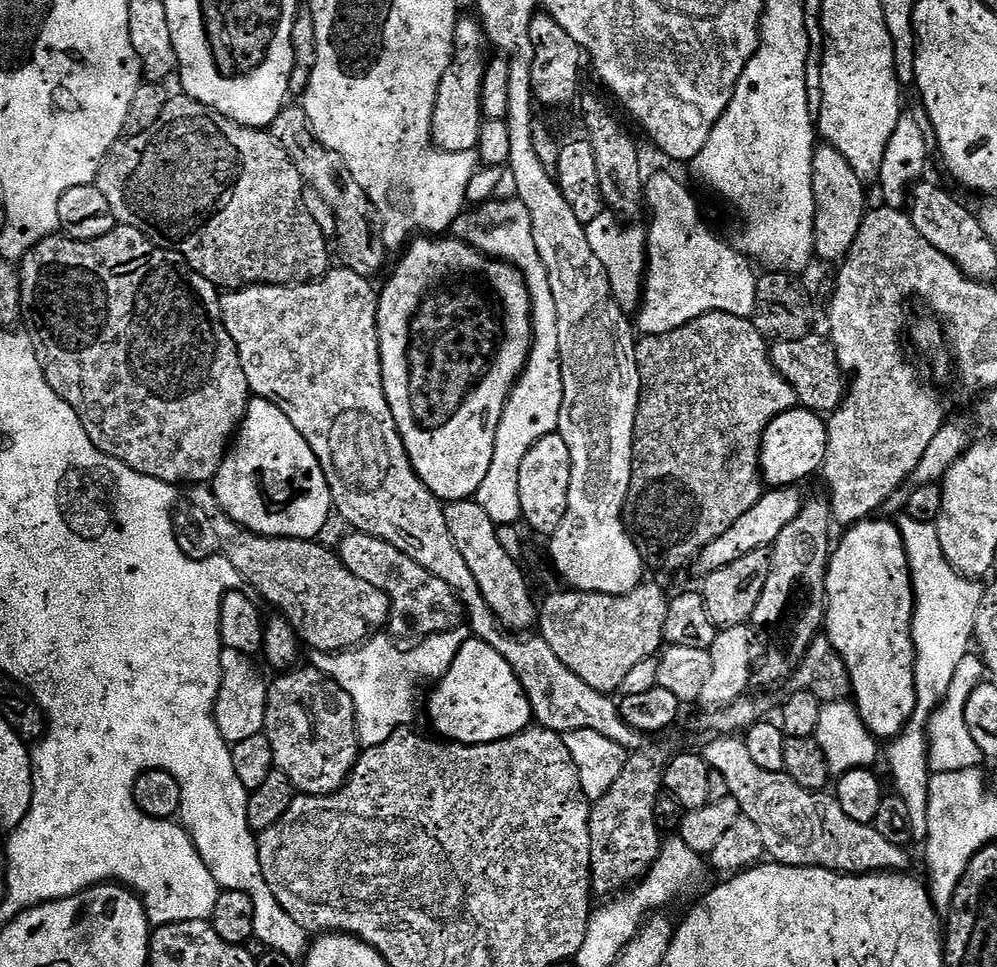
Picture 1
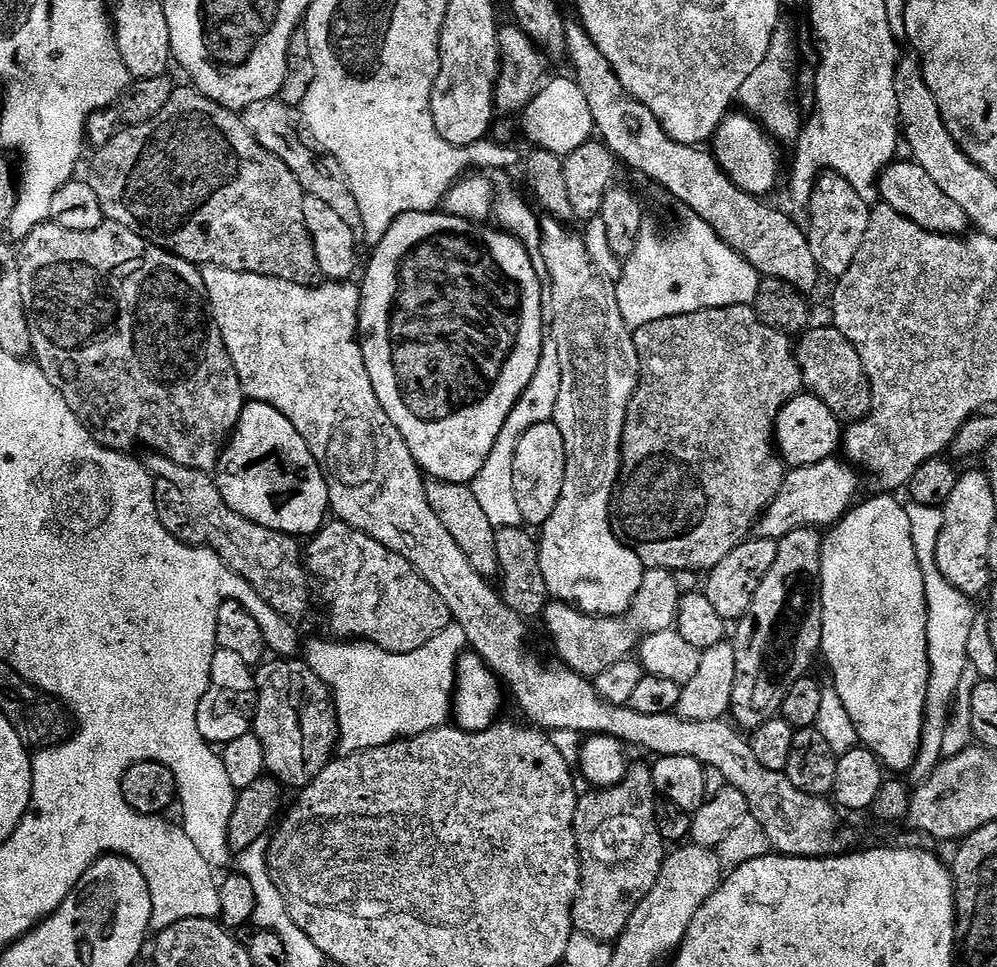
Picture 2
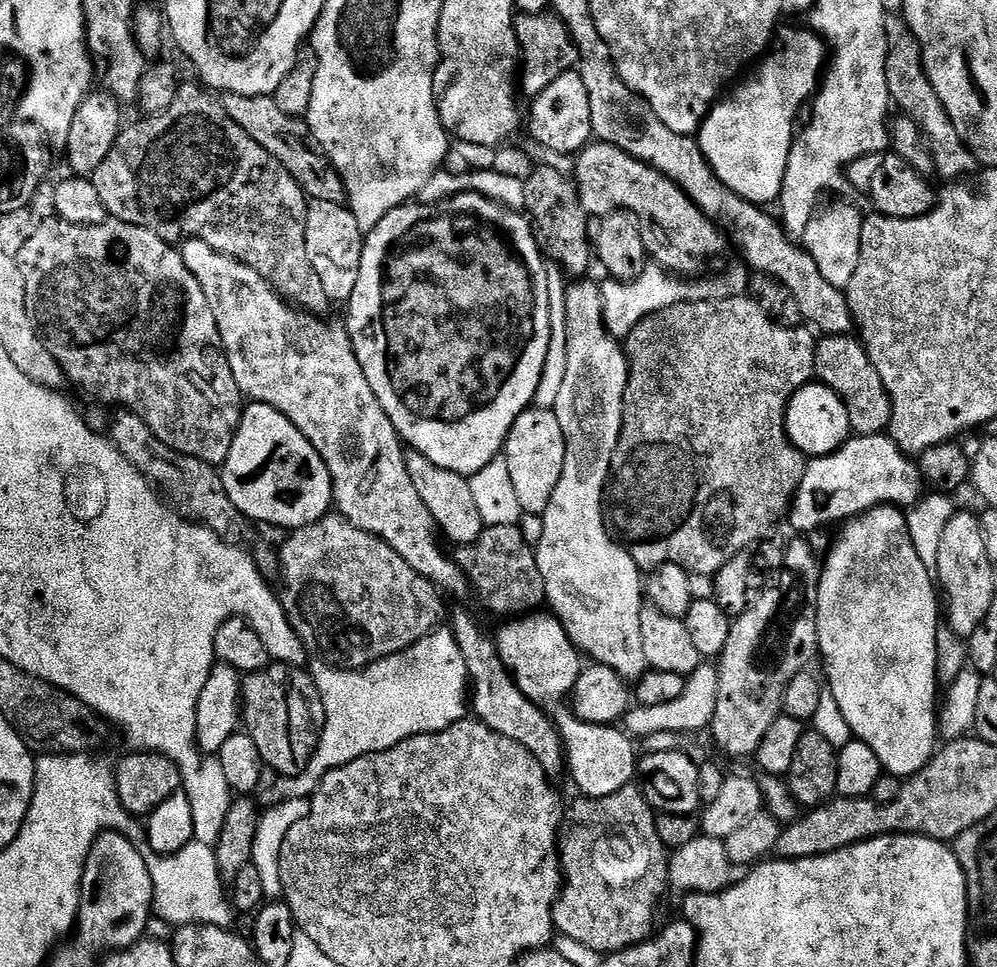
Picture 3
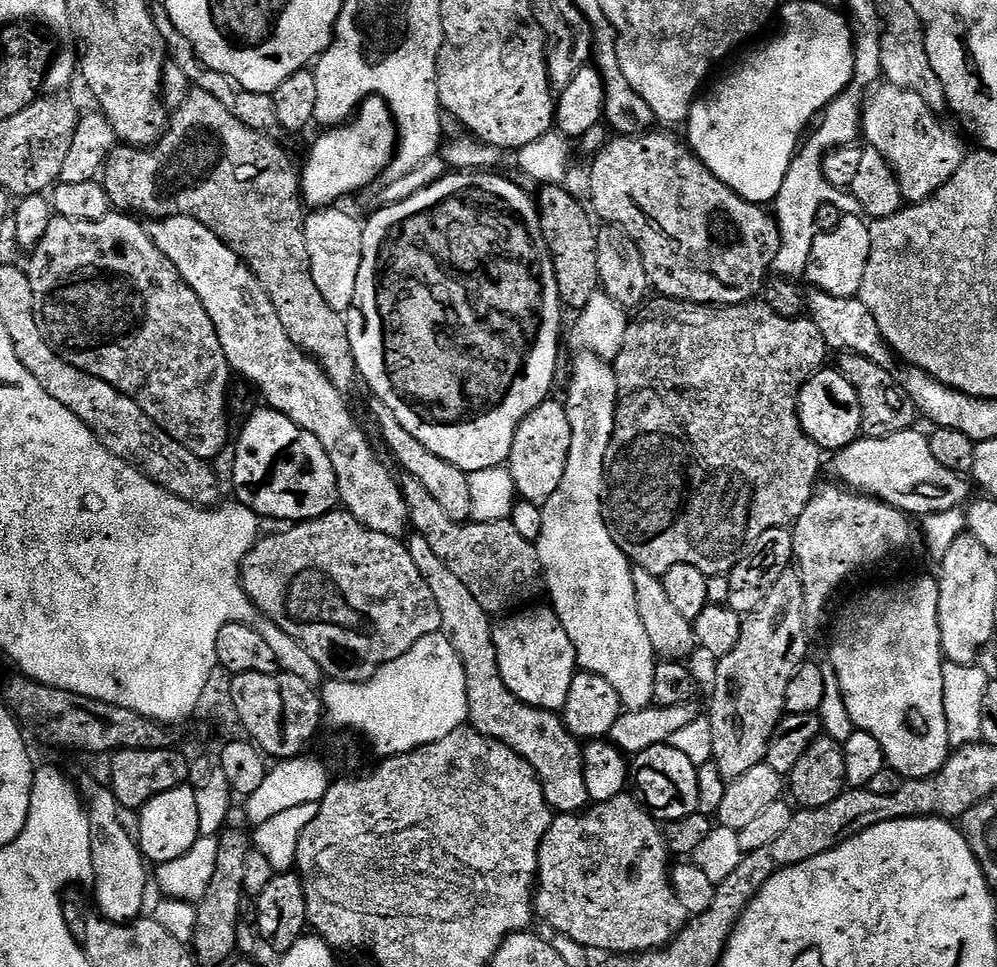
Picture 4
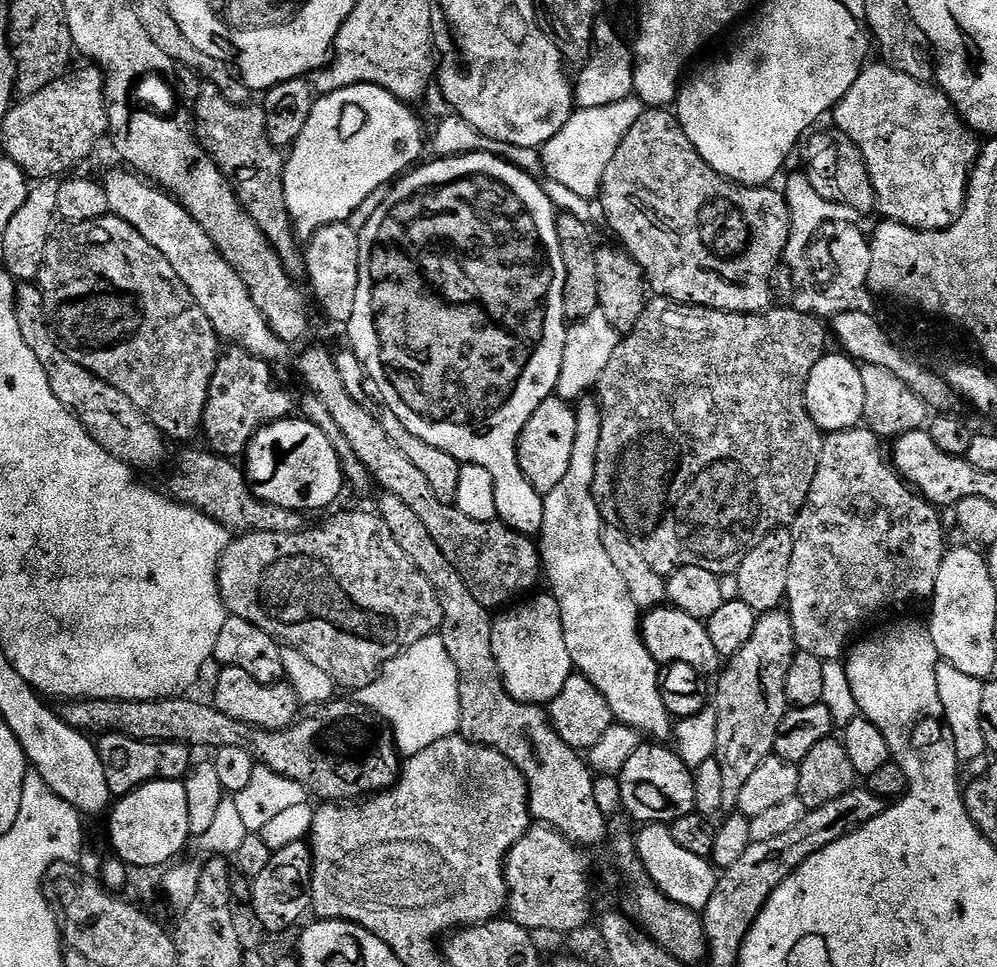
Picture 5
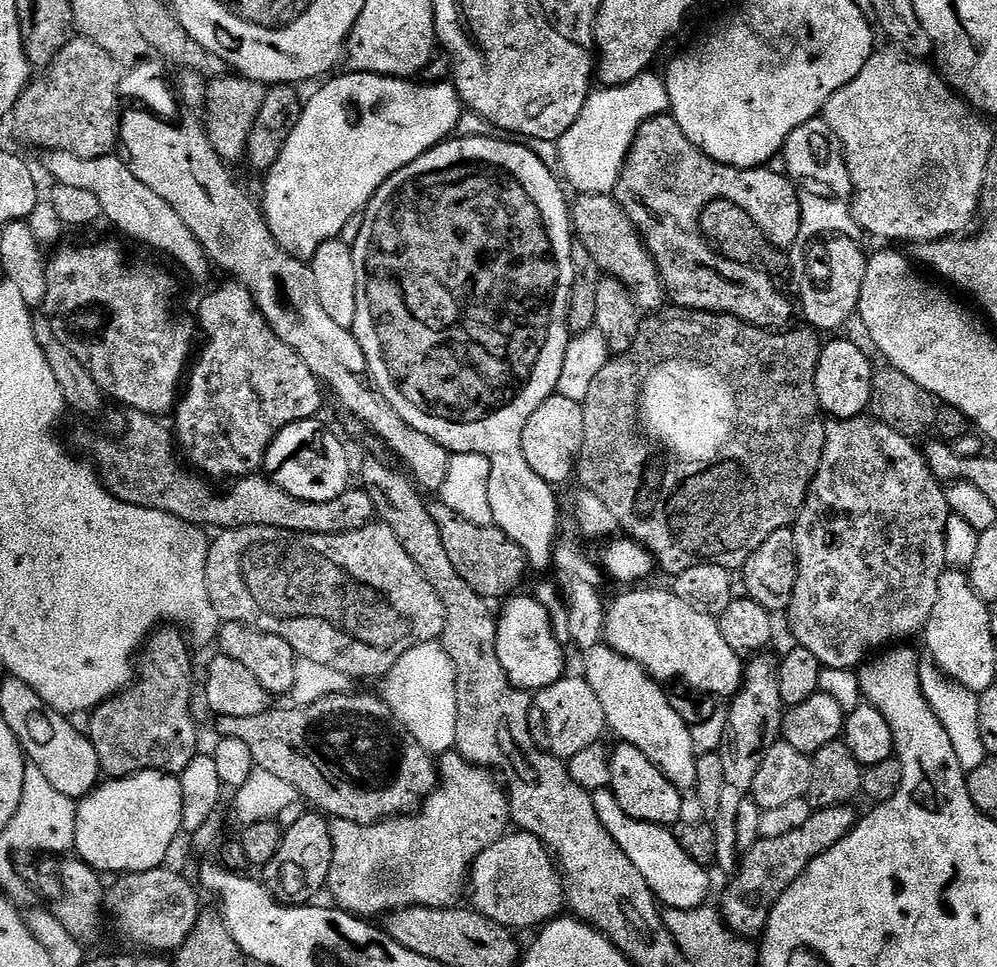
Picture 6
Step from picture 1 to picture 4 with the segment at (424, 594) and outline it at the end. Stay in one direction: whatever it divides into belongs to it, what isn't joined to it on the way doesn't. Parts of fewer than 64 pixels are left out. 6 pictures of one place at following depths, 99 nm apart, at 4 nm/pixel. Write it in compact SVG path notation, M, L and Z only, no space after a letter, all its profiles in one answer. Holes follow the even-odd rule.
M333 510L327 512L325 516L302 520L285 528L288 529L278 533L277 536L265 535L248 551L243 564L240 565L240 584L244 587L245 594L252 599L253 606L260 611L260 615L273 620L282 630L286 630L286 634L290 634L290 638L298 641L306 650L306 654L310 654L310 658L318 662L325 677L345 680L351 684L368 680L383 664L394 662L394 658L402 658L402 654L406 654L406 650L410 650L410 646L414 646L418 638L426 638L426 634L441 631L442 614L438 610L438 602L434 602L430 586L426 586L422 574L418 574L418 566L414 566L414 558L410 558L407 547L397 537L378 534L362 526L347 510Z

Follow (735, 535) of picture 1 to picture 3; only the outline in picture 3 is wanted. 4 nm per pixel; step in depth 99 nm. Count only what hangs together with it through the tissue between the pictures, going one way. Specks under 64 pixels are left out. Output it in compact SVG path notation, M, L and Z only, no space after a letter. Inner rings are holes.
M853 435L836 452L828 456L818 456L807 461L804 477L792 500L791 509L786 517L792 523L793 533L808 534L816 532L823 524L843 525L845 522L868 512L871 508L880 508L883 504L893 505L901 510L915 506L926 492L926 483L921 476L919 463L909 453L900 449L891 435L879 436Z

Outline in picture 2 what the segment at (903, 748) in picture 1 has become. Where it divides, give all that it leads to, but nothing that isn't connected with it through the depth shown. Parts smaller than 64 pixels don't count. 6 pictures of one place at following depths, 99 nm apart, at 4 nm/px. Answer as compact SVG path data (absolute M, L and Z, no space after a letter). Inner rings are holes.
M909 503L907 510L910 534L914 538L914 554L918 554L918 566L922 566L922 582L926 582L928 607L928 685L924 703L924 725L920 749L910 769L913 781L919 782L930 776L944 756L942 742L946 738L948 718L952 715L952 706L956 702L958 682L962 682L962 674L966 674L970 666L968 643L971 642L972 631L976 628L976 608L970 597L950 586L946 578L942 578L942 570L938 570L936 551L938 534L944 521L943 507L931 508Z

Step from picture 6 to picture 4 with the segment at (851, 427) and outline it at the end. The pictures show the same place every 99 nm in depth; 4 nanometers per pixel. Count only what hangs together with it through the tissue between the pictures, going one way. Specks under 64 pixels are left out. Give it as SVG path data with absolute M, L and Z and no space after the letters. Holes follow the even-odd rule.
M831 482L825 486L817 487L813 498L802 510L802 514L791 525L792 530L792 554L794 568L800 578L800 587L806 590L805 616L809 621L816 622L824 616L832 595L851 578L855 572L863 568L872 568L883 560L891 558L895 552L904 552L915 540L918 540L918 528L914 525L913 517L907 512L899 512L894 506L890 506L884 500L875 500L873 496L866 496L862 492L853 492L851 488Z

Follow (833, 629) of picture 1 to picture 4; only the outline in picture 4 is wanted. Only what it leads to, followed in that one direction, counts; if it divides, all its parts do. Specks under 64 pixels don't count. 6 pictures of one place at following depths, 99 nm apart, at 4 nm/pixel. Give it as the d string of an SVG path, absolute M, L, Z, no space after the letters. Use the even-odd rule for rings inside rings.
M920 576L897 588L876 588L866 593L841 614L832 636L832 649L826 654L837 672L841 696L854 728L878 738L878 746L882 746L890 768L921 768L921 773L931 774L937 772L950 755L943 705L945 659L938 626L939 597L939 583L928 576Z

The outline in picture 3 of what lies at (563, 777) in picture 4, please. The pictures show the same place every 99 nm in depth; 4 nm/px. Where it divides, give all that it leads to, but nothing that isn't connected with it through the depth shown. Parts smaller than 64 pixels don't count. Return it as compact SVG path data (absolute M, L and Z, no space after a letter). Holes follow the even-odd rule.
M464 608L458 609L453 616L451 613L450 630L455 634L458 646L462 650L462 658L466 658L466 670L470 681L470 708L471 711L472 708L476 711L473 712L475 719L481 720L490 730L518 742L518 746L526 746L526 750L530 750L530 754L534 754L534 758L538 758L538 762L548 772L549 777L556 778L559 772L563 773L566 768L566 757L564 754L564 740L560 737L559 730L556 729L551 718L538 705L530 702L530 698L526 698L526 694L522 694L522 690L518 690L518 686L508 673L508 668L498 654L495 639L491 635L487 636L480 629L479 622Z

